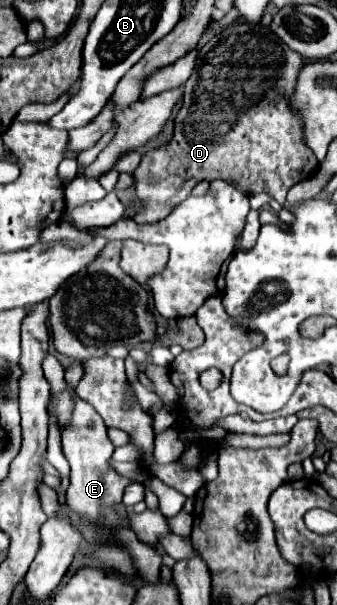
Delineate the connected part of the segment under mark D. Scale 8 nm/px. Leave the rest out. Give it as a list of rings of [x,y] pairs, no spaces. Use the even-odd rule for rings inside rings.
[[[238,21],[206,41],[198,49],[196,67],[190,79],[184,83],[184,99],[174,119],[174,135],[170,143],[166,147],[146,151],[142,155],[142,163],[132,173],[138,197],[148,201],[144,213],[138,213],[134,221],[162,221],[190,195],[190,191],[202,179],[222,179],[246,195],[256,195],[264,191],[284,205],[288,189],[298,181],[304,181],[308,175],[312,177],[318,169],[318,161],[312,149],[304,143],[304,121],[296,117],[290,107],[290,97],[296,87],[298,71],[306,63],[312,61],[288,49],[288,45],[284,45],[276,37],[276,33],[270,31],[270,27],[262,27],[260,23],[250,25],[246,21]]]

